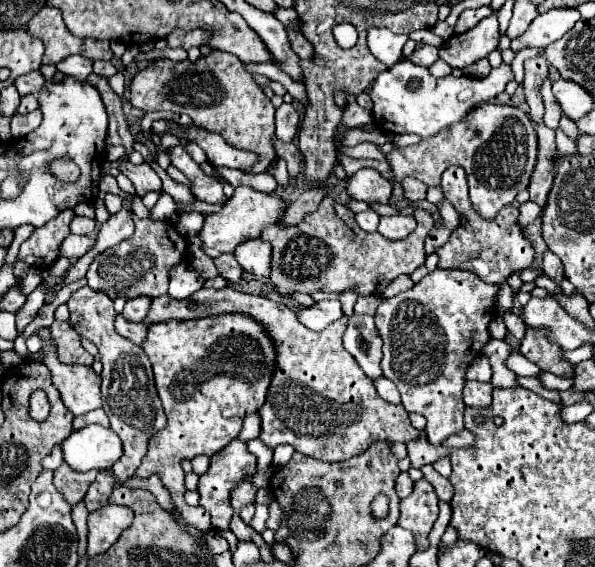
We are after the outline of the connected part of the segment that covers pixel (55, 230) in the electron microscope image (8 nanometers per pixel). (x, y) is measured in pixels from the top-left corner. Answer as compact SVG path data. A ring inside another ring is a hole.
M62 210L62 214L58 214L54 220L50 220L42 228L36 228L34 234L26 242L22 242L16 260L26 262L28 266L36 264L34 268L38 270L50 268L50 264L58 260L58 248L62 240L70 234L68 226L72 218L74 210Z

